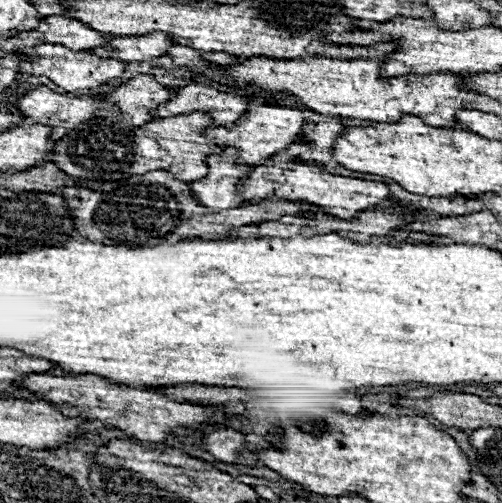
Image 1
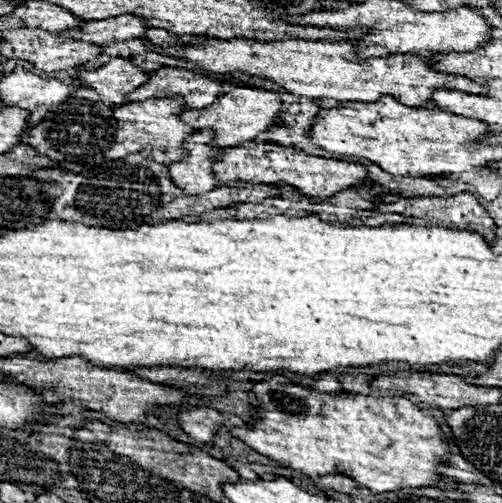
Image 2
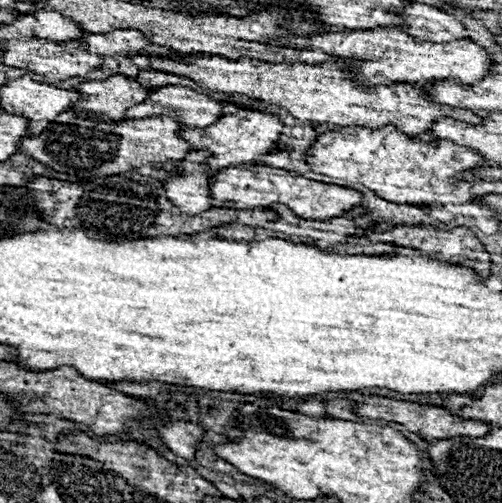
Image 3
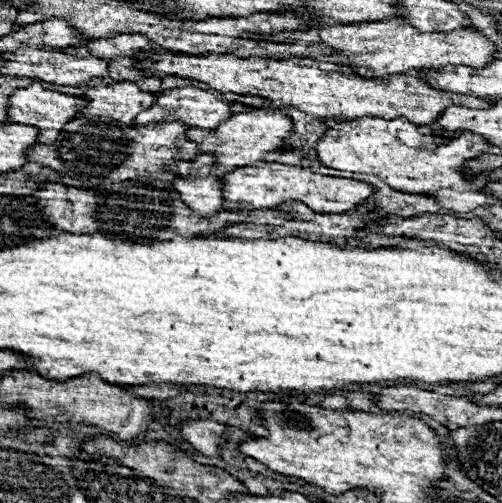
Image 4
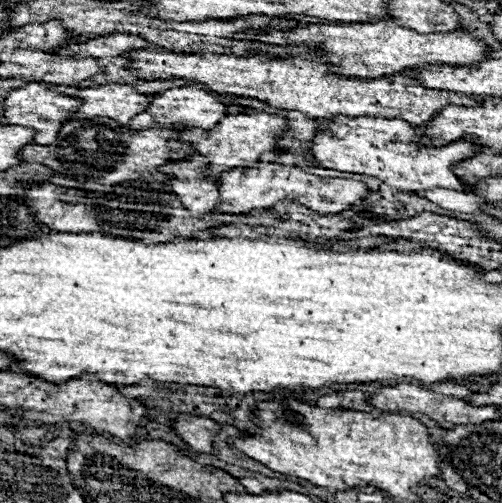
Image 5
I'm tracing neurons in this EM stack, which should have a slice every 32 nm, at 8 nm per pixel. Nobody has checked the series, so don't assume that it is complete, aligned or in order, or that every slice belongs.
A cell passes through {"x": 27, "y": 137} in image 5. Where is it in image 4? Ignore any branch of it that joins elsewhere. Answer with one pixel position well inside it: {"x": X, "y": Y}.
{"x": 2, "y": 149}

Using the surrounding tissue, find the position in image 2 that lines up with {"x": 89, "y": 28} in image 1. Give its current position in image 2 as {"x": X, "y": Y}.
{"x": 70, "y": 10}

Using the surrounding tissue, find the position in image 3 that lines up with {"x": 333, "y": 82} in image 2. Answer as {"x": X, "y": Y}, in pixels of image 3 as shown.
{"x": 339, "y": 107}

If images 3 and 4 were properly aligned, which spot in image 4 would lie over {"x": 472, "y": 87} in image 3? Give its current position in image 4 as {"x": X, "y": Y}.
{"x": 484, "y": 74}

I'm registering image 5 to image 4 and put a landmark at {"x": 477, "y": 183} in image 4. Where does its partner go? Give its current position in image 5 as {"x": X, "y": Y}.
{"x": 477, "y": 183}

